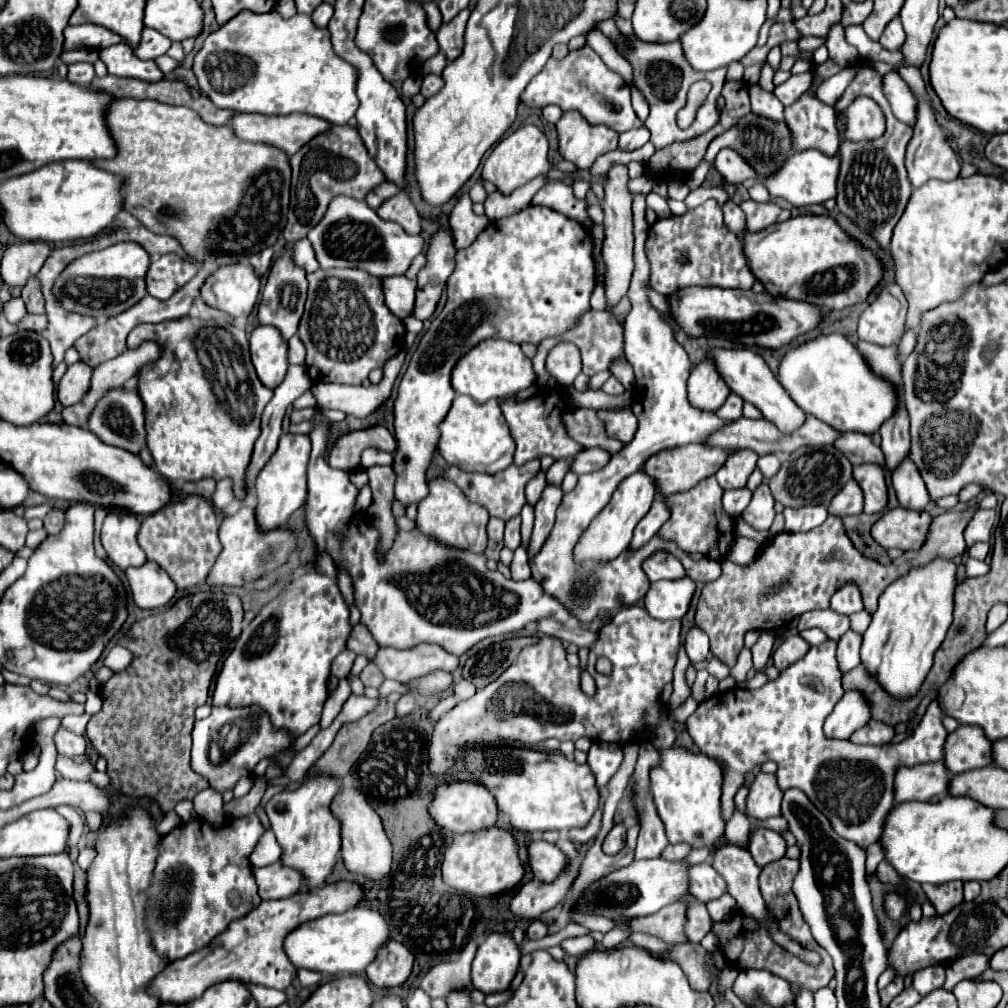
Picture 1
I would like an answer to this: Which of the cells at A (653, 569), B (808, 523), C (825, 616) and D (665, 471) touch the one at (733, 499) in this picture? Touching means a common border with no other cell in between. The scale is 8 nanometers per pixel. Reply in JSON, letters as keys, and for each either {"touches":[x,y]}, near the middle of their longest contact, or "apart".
{"A":"apart","B":"apart","C":"apart","D":"apart"}

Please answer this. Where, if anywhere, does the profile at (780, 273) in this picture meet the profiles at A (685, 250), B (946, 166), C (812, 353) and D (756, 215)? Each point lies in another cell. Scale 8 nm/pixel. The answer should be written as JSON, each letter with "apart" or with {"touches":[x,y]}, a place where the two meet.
{"A":{"touches":[748,260]},"B":"apart","C":"apart","D":{"touches":[770,225]}}

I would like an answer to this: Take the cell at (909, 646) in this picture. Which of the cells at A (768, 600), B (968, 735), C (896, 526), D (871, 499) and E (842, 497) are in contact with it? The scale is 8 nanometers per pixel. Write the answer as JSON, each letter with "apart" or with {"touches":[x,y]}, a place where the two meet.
{"A":{"touches":[904,574]},"B":"apart","C":"apart","D":"apart","E":"apart"}

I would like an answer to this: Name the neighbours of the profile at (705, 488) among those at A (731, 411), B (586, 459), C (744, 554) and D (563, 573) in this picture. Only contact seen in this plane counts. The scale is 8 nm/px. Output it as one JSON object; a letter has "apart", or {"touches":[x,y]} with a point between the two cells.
{"A":"apart","B":"apart","C":{"touches":[730,546]},"D":{"touches":[674,542]}}

